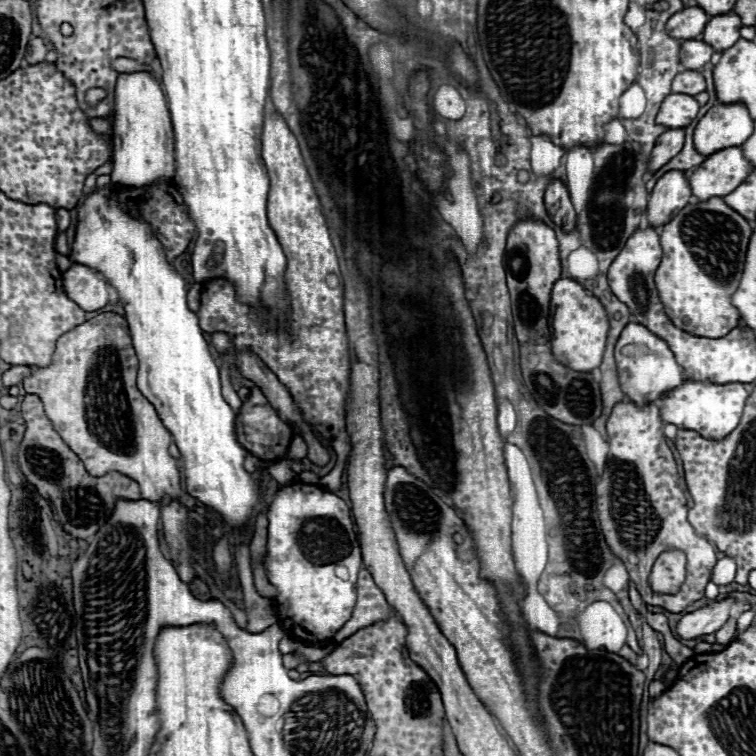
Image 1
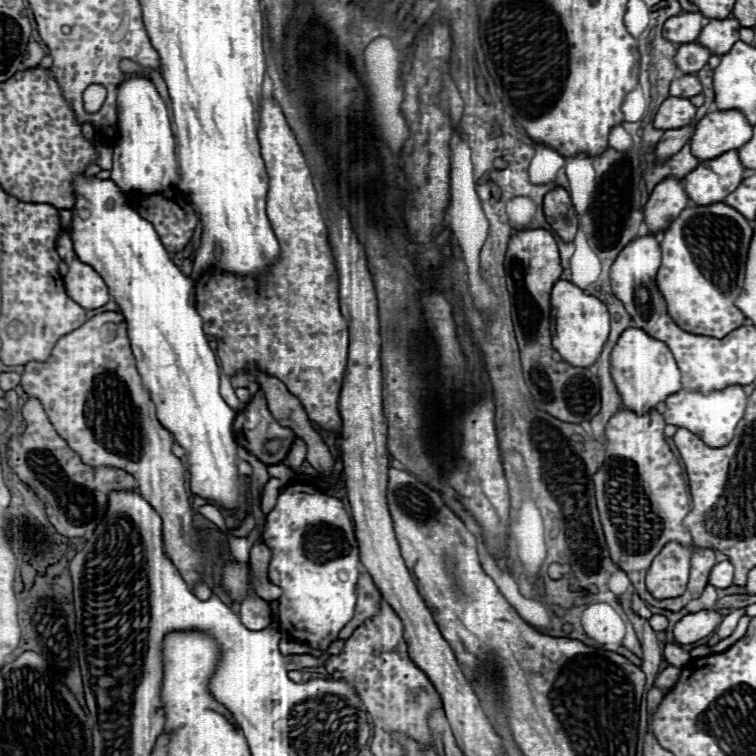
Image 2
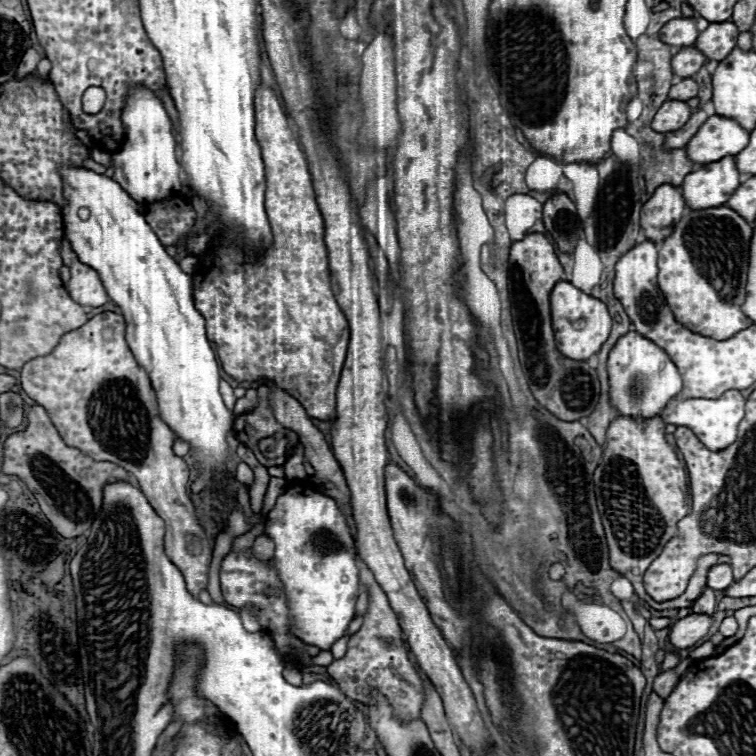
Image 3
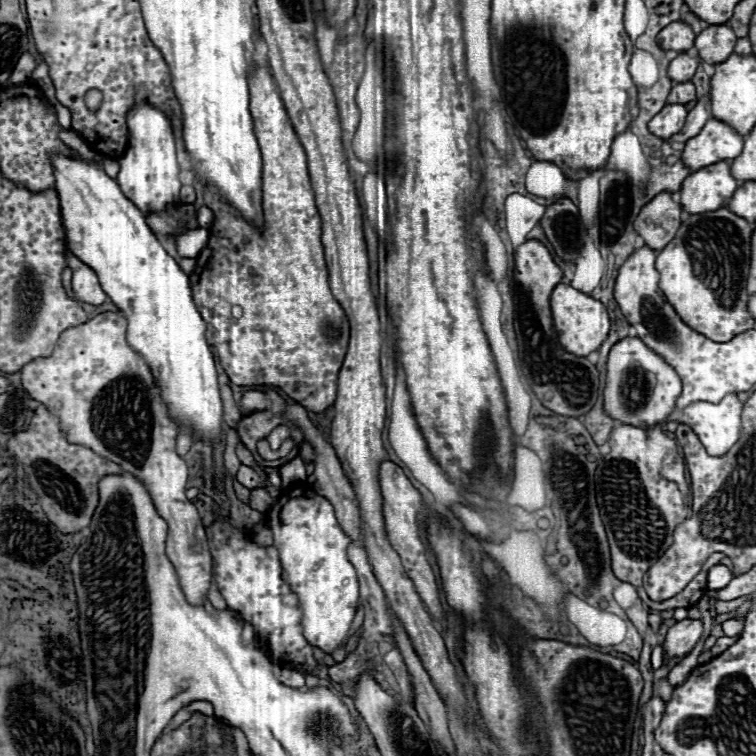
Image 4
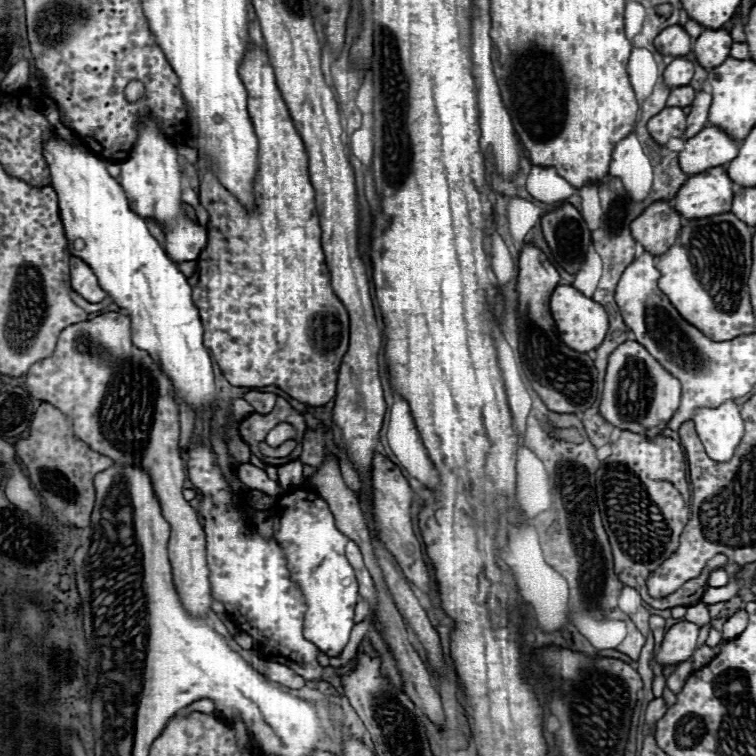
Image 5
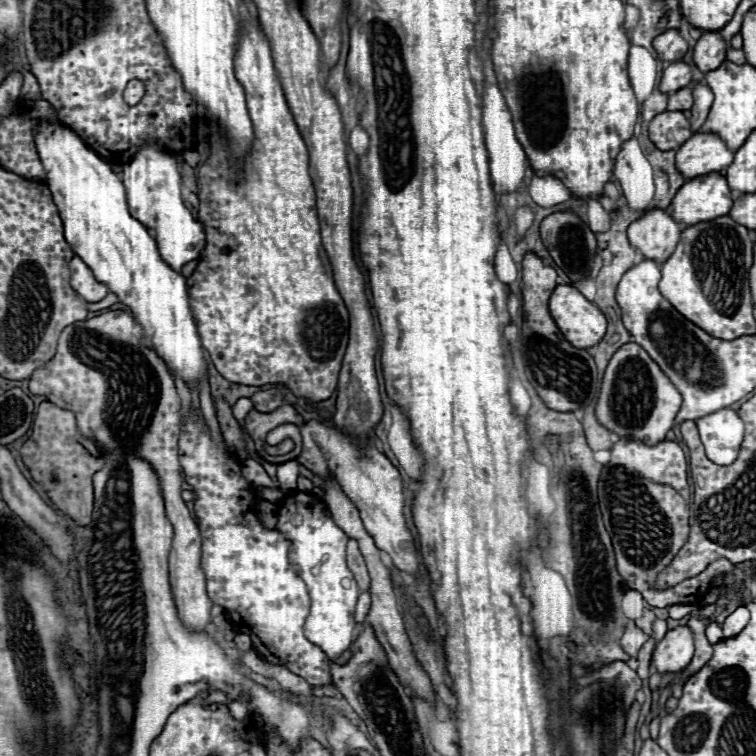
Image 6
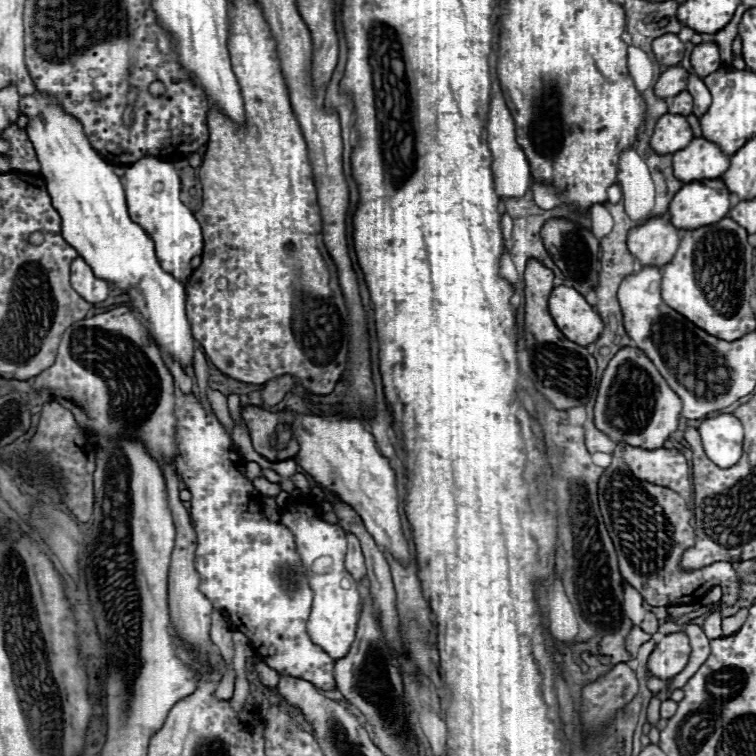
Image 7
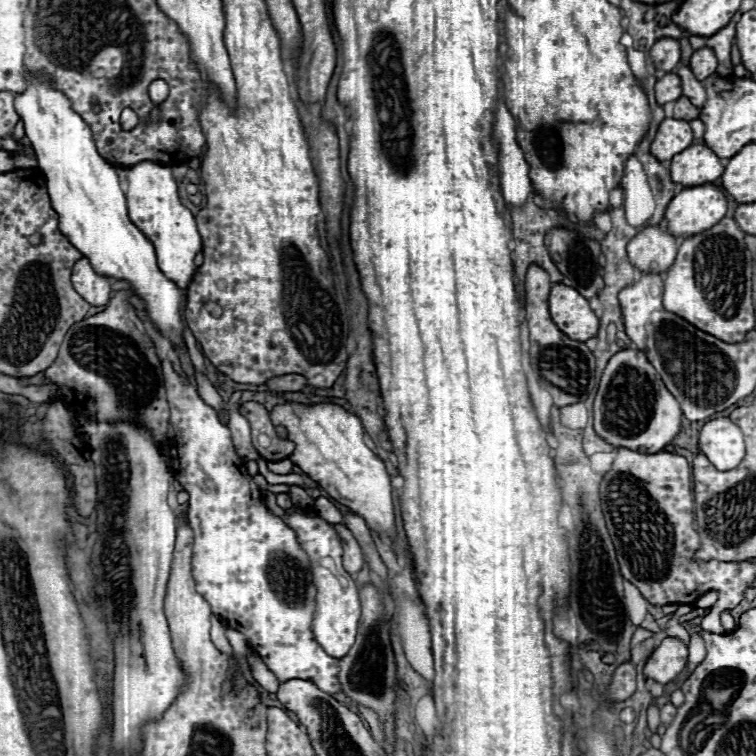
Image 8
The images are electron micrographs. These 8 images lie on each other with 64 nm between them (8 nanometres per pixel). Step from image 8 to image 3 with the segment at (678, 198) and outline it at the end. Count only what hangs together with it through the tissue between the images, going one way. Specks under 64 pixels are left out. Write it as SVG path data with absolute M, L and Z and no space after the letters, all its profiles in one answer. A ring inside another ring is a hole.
M724 156L690 172L682 182L682 194L690 208L716 208L740 186L740 172L734 156Z

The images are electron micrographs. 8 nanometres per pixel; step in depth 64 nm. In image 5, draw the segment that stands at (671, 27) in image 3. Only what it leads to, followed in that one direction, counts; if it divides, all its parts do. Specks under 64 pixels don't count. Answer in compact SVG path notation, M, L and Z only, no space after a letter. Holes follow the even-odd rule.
M674 24L672 28L664 28L664 32L656 36L654 46L662 56L686 56L692 50L690 40L690 34L680 24Z

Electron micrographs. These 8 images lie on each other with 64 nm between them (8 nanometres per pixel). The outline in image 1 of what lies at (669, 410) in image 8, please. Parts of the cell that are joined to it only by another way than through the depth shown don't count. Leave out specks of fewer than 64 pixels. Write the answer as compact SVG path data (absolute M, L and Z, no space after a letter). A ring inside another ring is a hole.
M636 322L626 324L614 348L614 356L616 356L616 366L624 394L640 406L660 398L664 392L674 390L684 382L682 368L674 360L674 354L668 348L666 340L660 340L654 332L648 332L648 328L644 328L642 324Z

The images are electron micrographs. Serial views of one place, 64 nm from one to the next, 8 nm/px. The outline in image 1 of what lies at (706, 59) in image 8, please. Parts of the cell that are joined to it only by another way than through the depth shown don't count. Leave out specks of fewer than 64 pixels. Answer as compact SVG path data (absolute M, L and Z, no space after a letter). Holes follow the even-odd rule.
M734 12L712 16L702 32L702 40L706 44L712 44L716 52L722 52L738 42L740 28L742 28L742 20Z

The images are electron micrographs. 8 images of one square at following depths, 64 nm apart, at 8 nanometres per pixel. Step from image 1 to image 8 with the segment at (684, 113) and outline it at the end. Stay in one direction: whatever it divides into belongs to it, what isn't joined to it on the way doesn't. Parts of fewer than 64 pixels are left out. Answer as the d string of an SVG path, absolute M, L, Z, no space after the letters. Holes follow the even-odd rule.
M664 118L658 126L658 132L650 150L658 160L670 160L674 154L688 148L692 140L694 140L692 130L686 120Z

